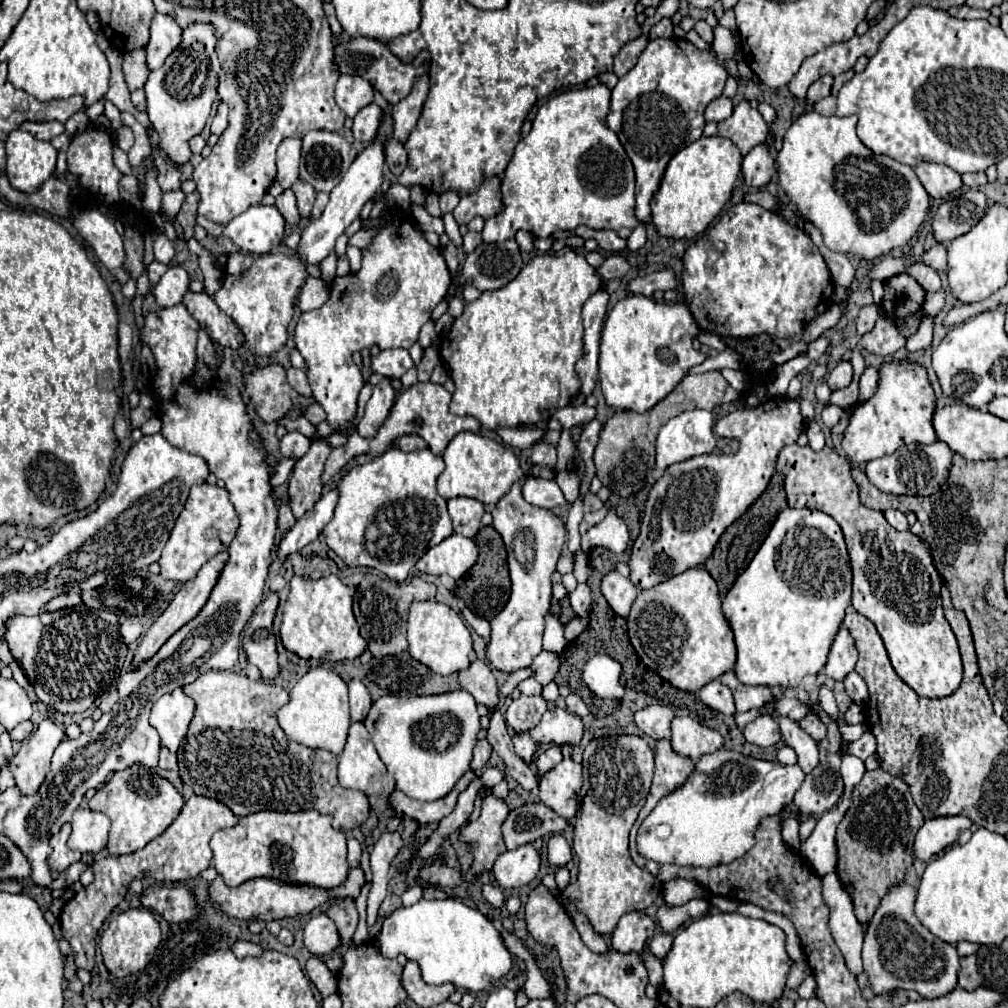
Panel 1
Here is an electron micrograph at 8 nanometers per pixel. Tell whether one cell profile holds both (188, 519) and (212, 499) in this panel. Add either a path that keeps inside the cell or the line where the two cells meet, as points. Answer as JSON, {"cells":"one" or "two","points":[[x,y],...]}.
{"cells":"one","points":[[204,516]]}

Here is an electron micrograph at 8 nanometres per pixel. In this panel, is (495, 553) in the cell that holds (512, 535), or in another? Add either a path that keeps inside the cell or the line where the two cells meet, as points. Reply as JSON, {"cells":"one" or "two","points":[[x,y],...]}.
{"cells":"two","points":[[490,621],[507,605],[512,586],[506,546],[502,536],[492,525]]}

